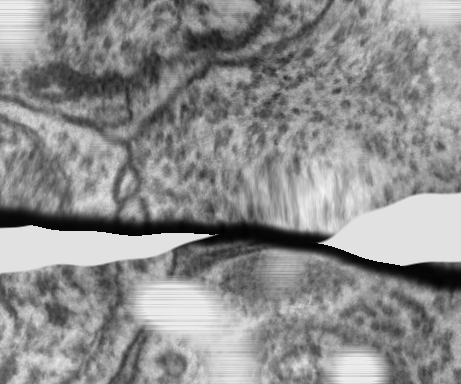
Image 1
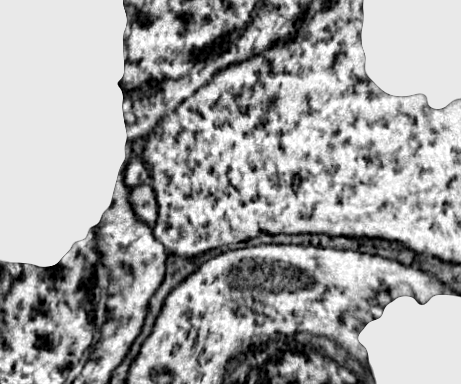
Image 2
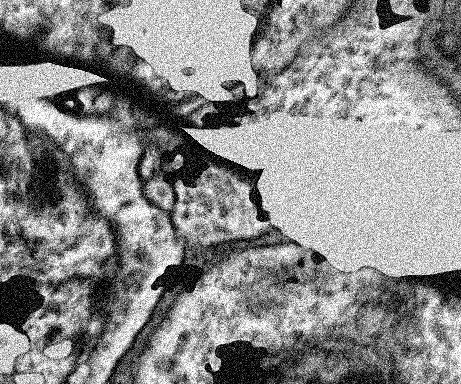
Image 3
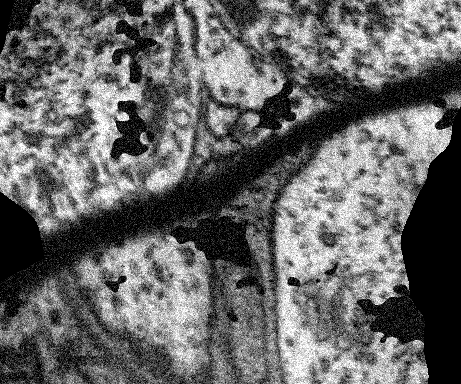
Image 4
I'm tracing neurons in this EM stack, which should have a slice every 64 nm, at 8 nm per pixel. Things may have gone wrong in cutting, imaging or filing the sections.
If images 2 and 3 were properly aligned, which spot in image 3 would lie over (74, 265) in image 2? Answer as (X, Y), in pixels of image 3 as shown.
(92, 273)

